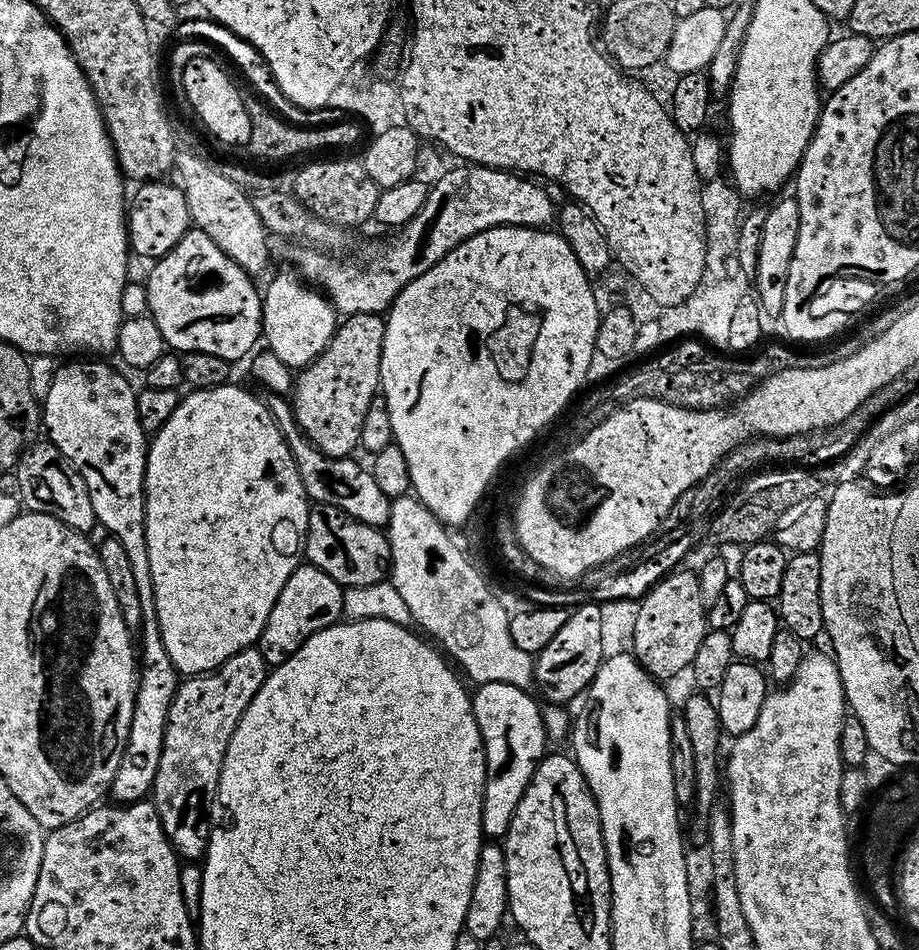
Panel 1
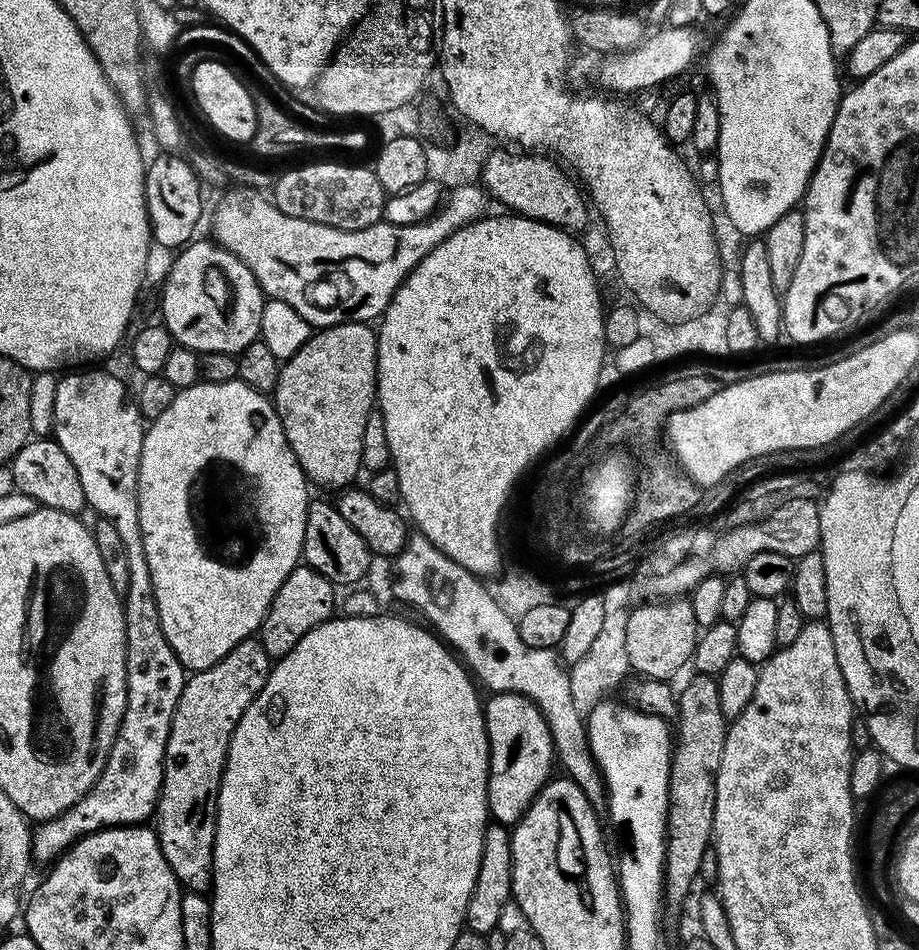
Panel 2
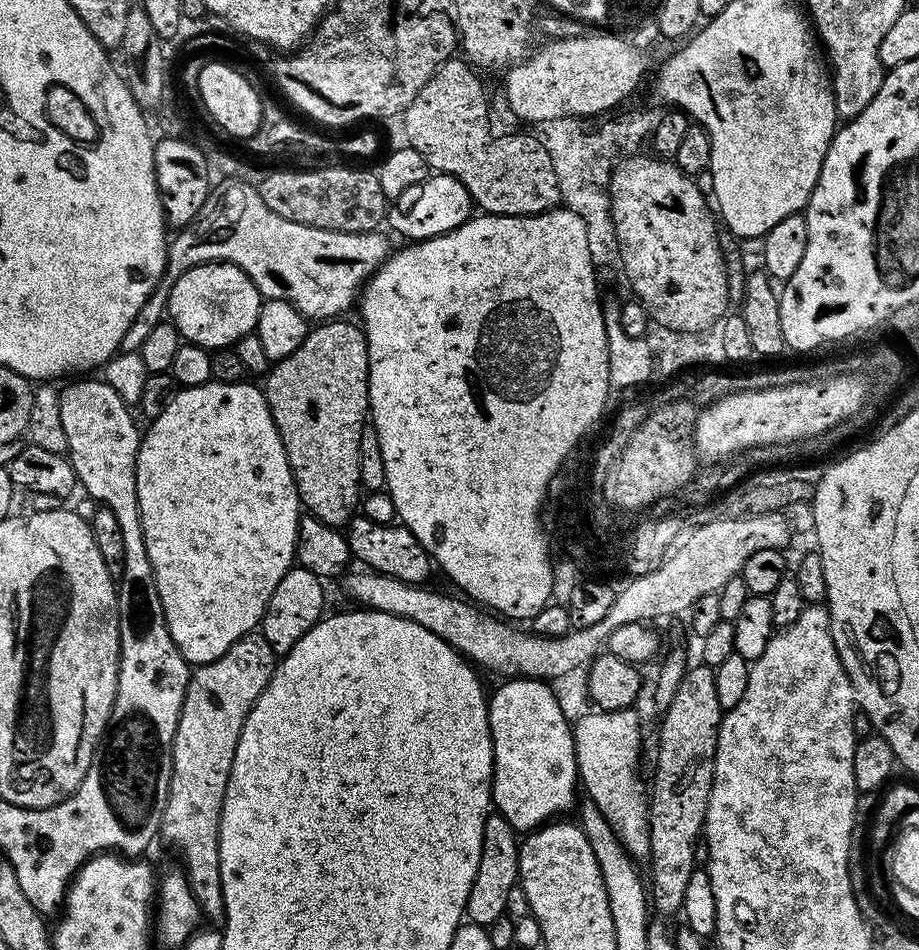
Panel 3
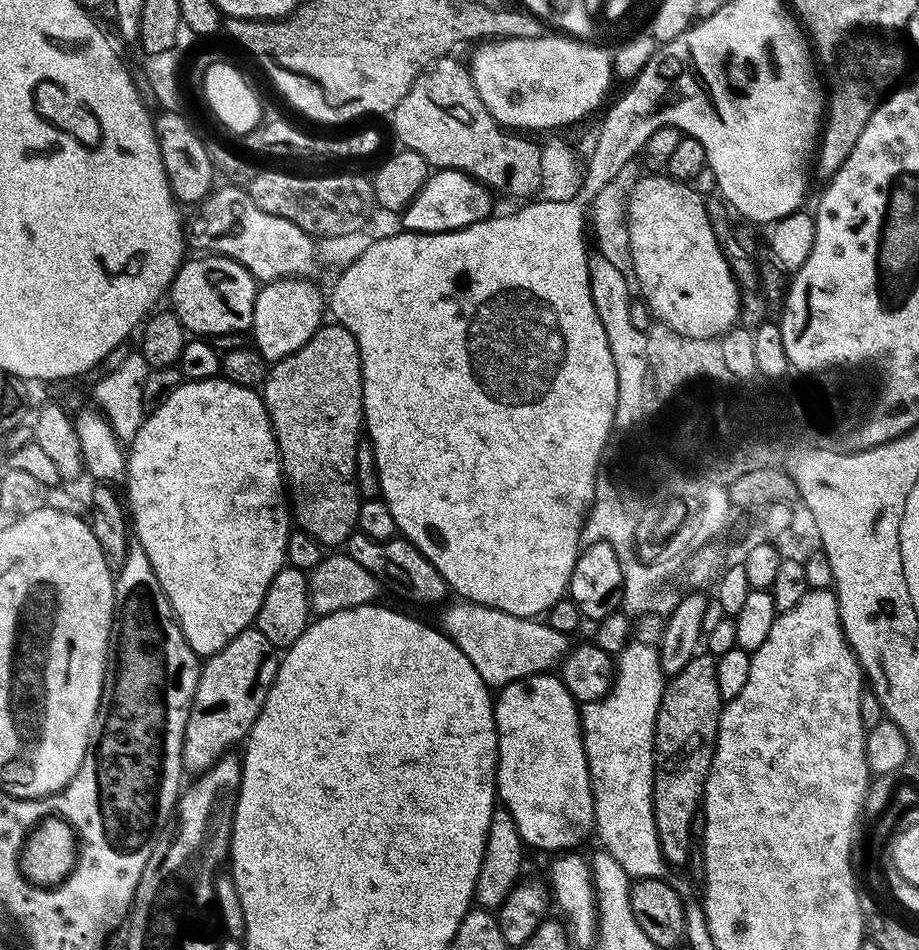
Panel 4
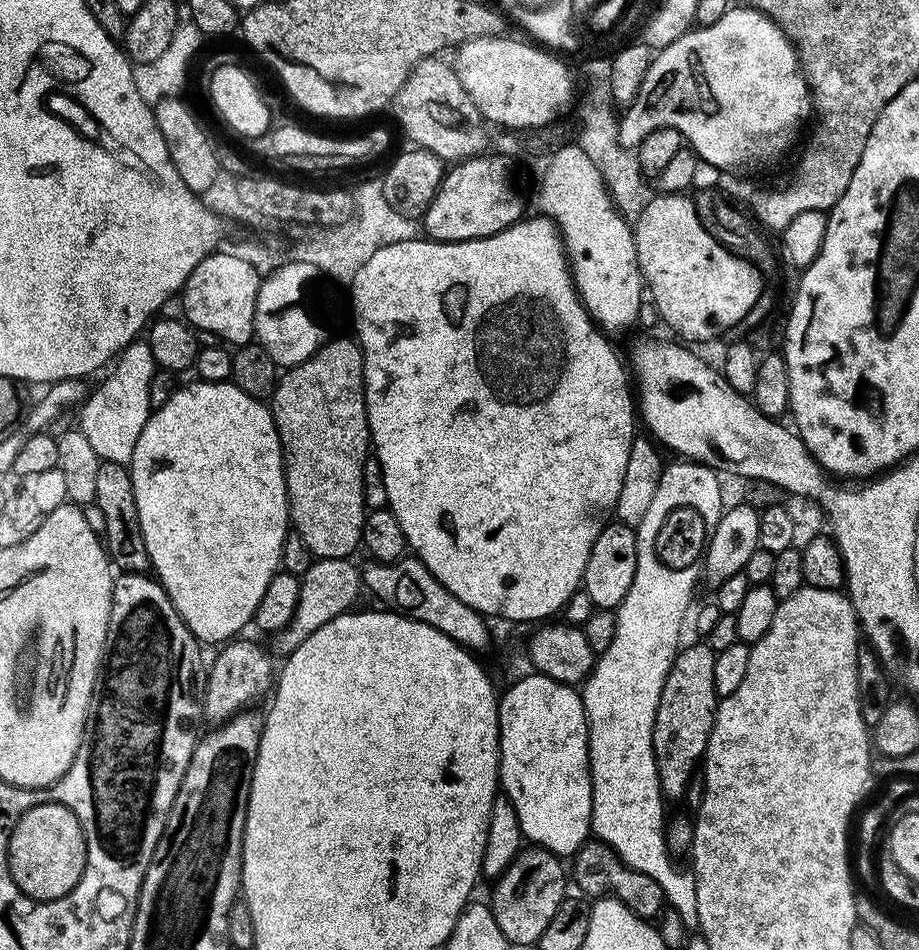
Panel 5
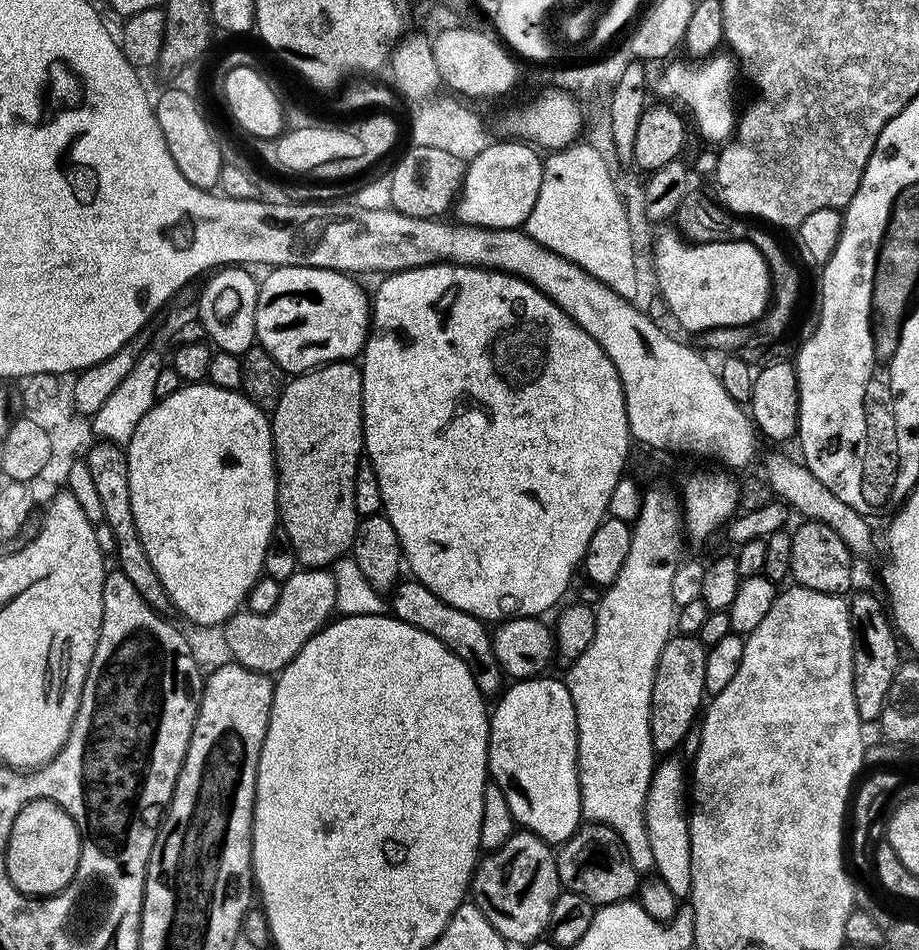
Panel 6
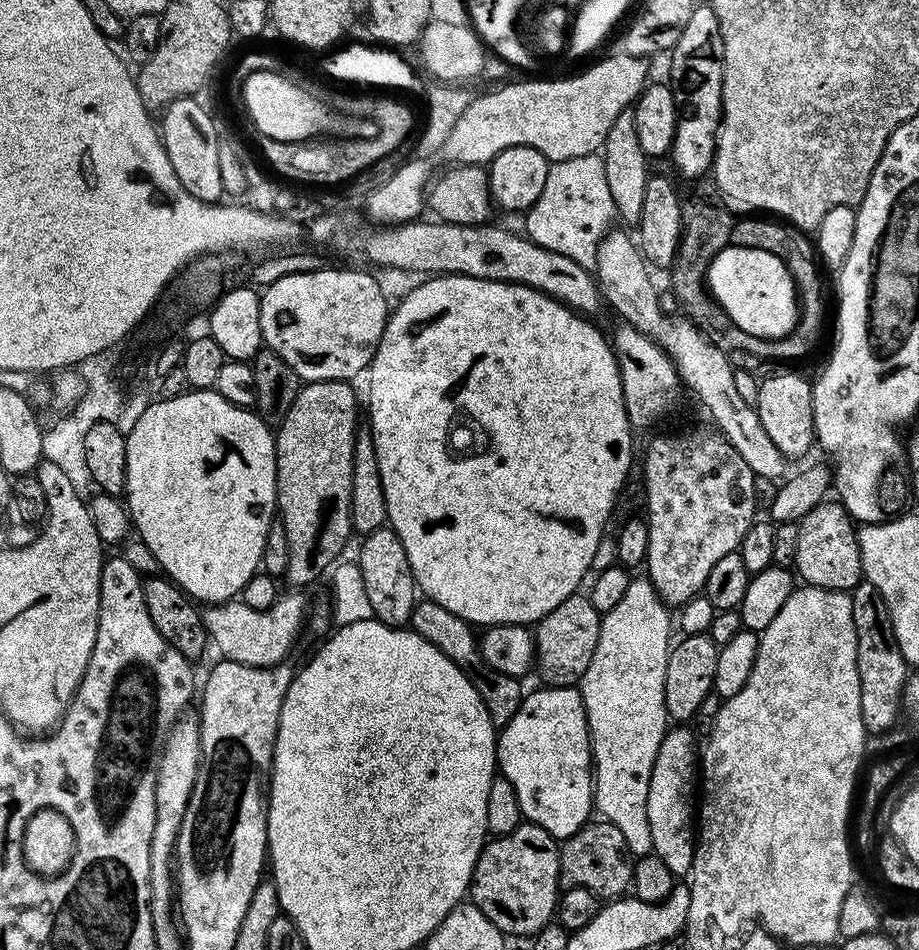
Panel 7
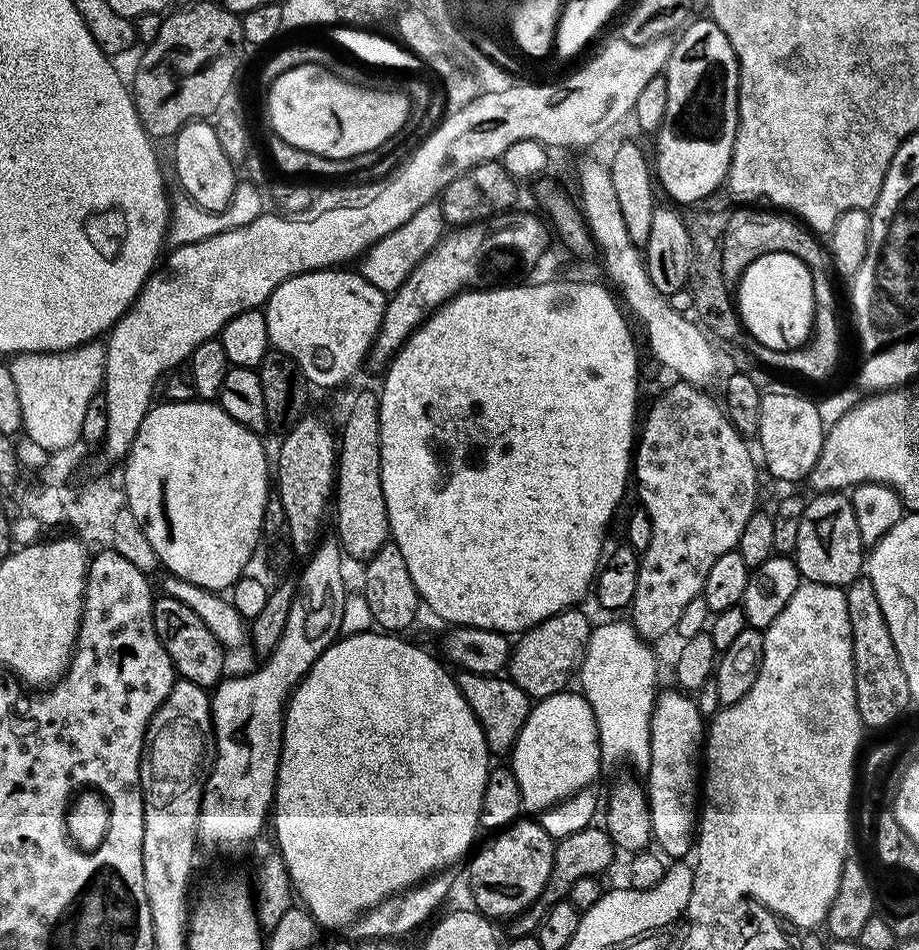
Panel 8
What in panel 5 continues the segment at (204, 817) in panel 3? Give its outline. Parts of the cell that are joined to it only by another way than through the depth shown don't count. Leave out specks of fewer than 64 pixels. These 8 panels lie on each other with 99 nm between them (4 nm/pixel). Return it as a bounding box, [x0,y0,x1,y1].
[202,638,274,726]

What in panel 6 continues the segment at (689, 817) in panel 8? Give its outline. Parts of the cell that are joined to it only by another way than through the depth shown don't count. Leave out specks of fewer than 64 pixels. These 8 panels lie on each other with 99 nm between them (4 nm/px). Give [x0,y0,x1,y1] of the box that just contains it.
[645,758,692,897]

